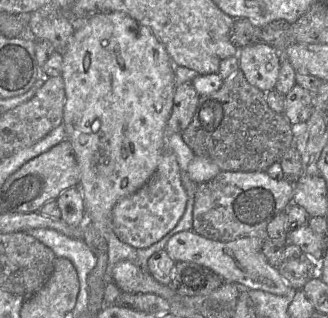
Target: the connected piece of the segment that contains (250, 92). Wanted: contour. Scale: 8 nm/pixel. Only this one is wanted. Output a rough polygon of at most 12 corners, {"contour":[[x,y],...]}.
{"contour":[[237,70],[181,133],[221,171],[264,171],[293,126]]}

